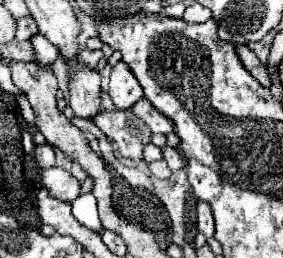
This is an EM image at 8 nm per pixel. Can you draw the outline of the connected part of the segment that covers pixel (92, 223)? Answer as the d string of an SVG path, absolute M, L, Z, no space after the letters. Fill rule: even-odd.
M92 193L80 194L74 202L72 202L72 212L74 216L90 230L100 232L100 218L98 218L98 206Z

